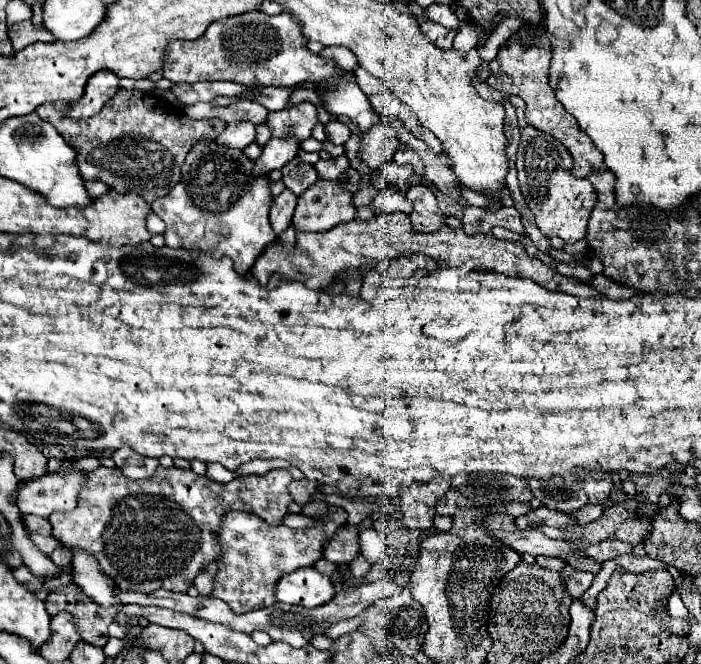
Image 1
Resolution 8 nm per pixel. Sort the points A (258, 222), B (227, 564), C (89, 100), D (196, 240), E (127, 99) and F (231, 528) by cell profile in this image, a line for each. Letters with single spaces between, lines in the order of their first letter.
A D
B F
C
E

